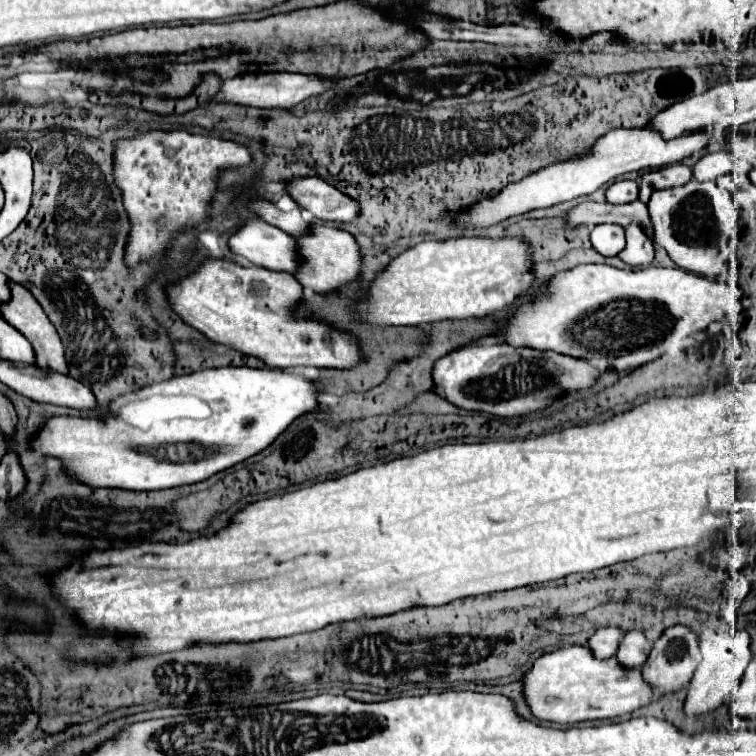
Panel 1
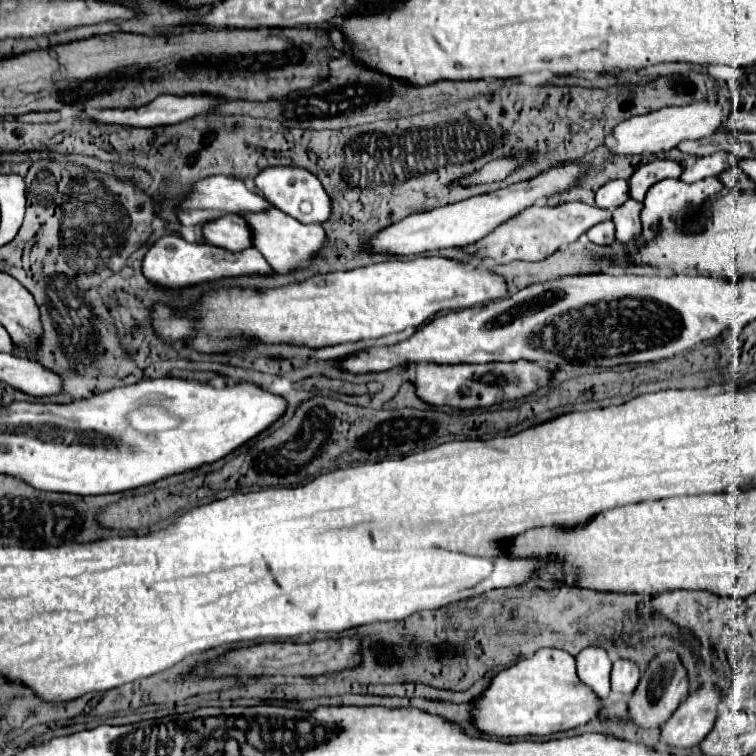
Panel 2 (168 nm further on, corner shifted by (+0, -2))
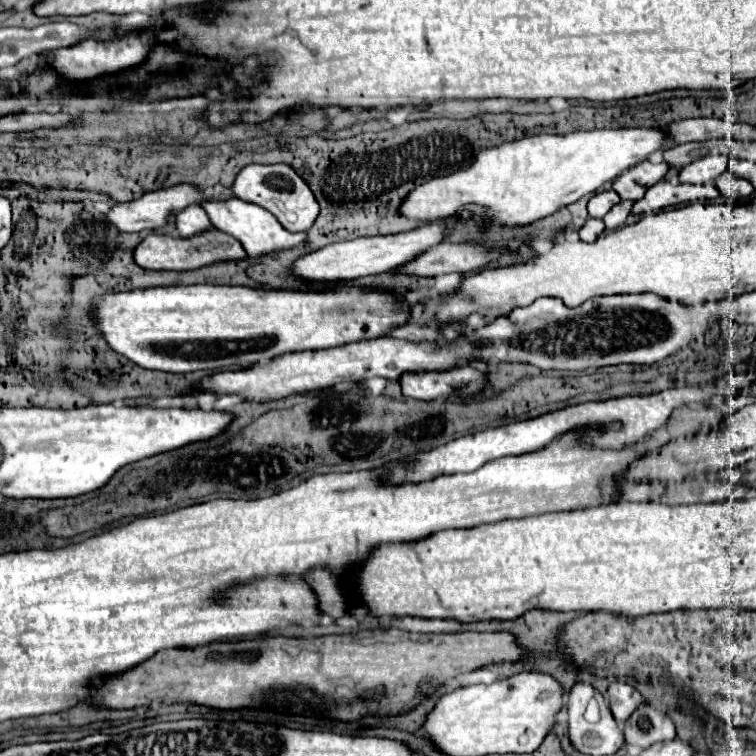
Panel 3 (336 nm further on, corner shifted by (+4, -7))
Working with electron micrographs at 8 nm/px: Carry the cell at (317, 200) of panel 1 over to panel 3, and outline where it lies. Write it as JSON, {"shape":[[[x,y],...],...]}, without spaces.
{"shape":[[[284,163],[244,167],[232,185],[232,193],[238,199],[244,199],[270,211],[288,231],[308,231],[318,217],[318,201],[310,191],[308,183],[290,165]]]}

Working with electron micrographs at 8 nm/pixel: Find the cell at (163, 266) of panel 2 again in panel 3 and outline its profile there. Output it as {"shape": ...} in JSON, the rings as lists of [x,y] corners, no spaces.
{"shape":[[[206,231],[200,233],[192,239],[174,239],[170,235],[158,235],[150,233],[136,249],[134,249],[134,261],[142,269],[150,271],[194,271],[200,267],[208,267],[220,261],[242,261],[246,259],[246,251],[242,249],[240,241],[234,237],[228,237],[226,233],[216,231]]]}

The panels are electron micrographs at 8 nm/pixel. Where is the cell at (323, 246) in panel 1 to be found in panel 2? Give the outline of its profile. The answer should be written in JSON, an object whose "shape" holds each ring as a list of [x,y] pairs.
{"shape":[[[268,208],[264,212],[240,212],[240,216],[252,228],[252,246],[260,250],[268,264],[280,274],[288,274],[292,268],[304,266],[310,256],[314,256],[322,248],[322,242],[326,238],[320,224],[300,224],[298,220],[276,208]]]}

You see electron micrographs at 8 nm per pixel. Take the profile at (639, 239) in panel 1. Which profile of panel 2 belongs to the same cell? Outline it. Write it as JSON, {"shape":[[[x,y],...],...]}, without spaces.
{"shape":[[[628,198],[626,204],[612,210],[612,222],[616,226],[616,238],[626,248],[630,248],[634,244],[636,236],[642,230],[640,210],[642,210],[642,202],[636,202],[632,198]]]}

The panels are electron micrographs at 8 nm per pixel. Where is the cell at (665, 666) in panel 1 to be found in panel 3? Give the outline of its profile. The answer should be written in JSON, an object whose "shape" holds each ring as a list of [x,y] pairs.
{"shape":[[[644,701],[624,723],[624,735],[628,745],[646,749],[656,741],[668,741],[676,737],[676,729],[670,717],[664,715],[656,705]]]}

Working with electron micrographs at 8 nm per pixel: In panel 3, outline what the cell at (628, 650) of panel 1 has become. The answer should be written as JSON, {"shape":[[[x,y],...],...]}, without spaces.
{"shape":[[[620,681],[610,683],[606,697],[608,697],[610,711],[618,721],[626,721],[632,715],[632,711],[636,709],[636,705],[640,705],[640,701],[644,701],[642,695],[632,685],[620,683]]]}

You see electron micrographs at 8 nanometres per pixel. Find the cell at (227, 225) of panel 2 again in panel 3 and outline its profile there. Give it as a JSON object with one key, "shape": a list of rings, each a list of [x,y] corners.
{"shape":[[[192,205],[184,211],[180,211],[176,217],[176,227],[182,237],[194,237],[198,233],[214,229],[212,221],[204,213],[204,209],[200,209],[200,205]]]}

